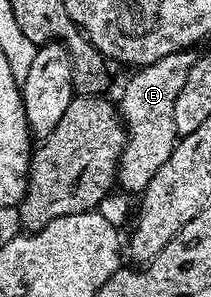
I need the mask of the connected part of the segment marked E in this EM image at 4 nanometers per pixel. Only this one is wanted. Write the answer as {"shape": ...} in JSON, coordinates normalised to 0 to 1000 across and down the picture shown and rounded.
{"shape":[[[900,172],[777,185],[777,199],[739,199],[739,212],[668,222],[640,242],[654,249],[578,300],[569,391],[597,424],[602,465],[578,529],[559,542],[550,609],[602,653],[668,653],[701,616],[720,616],[720,589],[739,589],[739,576],[777,562],[796,522],[815,522],[848,471],[815,374],[834,374],[834,320],[853,320],[853,293],[872,293],[872,266],[891,266],[891,239],[919,199],[924,182]]]}

